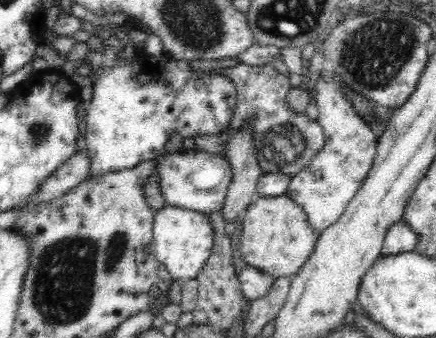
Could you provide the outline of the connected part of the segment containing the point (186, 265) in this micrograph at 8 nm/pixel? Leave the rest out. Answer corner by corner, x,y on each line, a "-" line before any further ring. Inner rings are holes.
166,205
154,214
153,253
160,266
165,267
171,278
183,283
196,279
209,258
214,239
207,214

